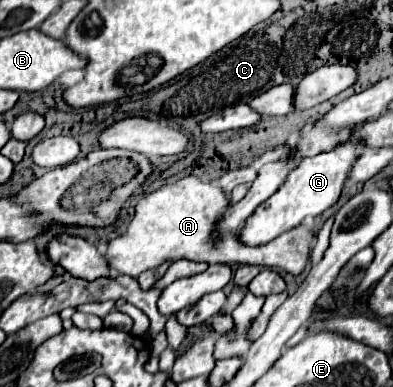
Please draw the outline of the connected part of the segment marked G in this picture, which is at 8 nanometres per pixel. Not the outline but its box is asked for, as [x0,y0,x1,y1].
[240,139,360,245]

